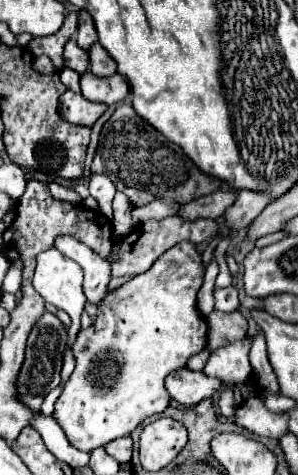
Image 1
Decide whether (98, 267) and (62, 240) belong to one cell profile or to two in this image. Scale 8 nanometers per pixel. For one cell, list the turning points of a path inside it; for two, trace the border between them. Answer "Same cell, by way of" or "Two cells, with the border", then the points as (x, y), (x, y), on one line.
Same cell, by way of (81, 253)

